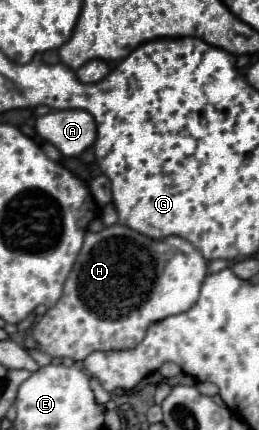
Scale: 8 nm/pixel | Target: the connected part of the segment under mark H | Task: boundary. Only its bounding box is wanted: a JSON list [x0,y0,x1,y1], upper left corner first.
[32,224,208,360]

